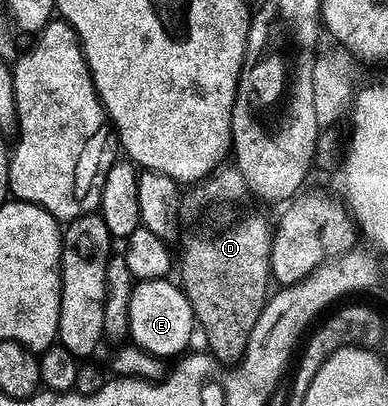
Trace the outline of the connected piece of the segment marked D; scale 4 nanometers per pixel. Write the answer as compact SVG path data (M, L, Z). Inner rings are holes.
M225 208L222 212L193 212L188 213L187 216L187 228L189 224L189 237L185 240L185 254L183 256L183 266L181 268L181 280L179 279L180 287L183 289L185 297L189 300L189 305L193 311L194 321L205 331L205 340L209 343L209 349L207 349L208 355L212 357L214 361L217 360L221 364L229 364L225 366L236 366L241 363L241 359L245 357L245 351L247 350L247 342L251 338L251 330L255 330L255 322L259 318L259 314L265 308L265 301L269 299L271 295L271 273L269 271L269 251L273 245L273 233L271 231L271 224L268 224L263 217L259 216L255 212L244 212L243 209L237 208Z

